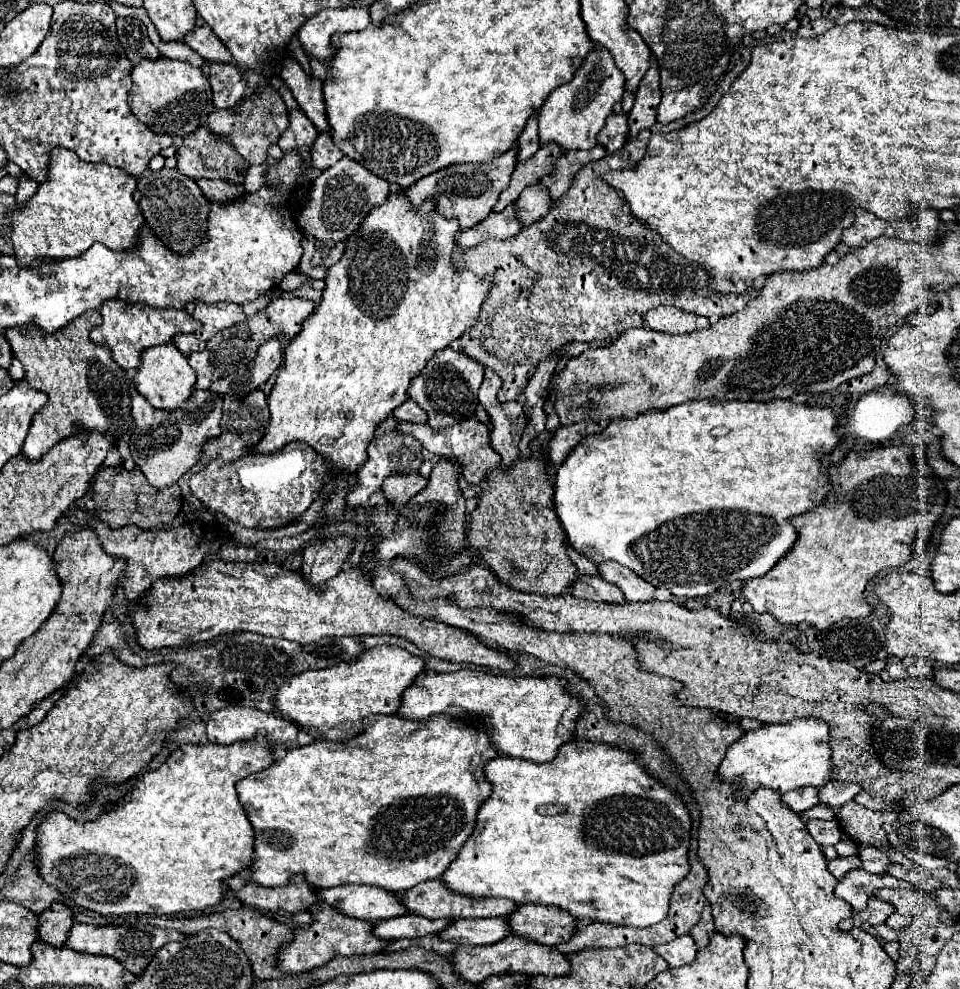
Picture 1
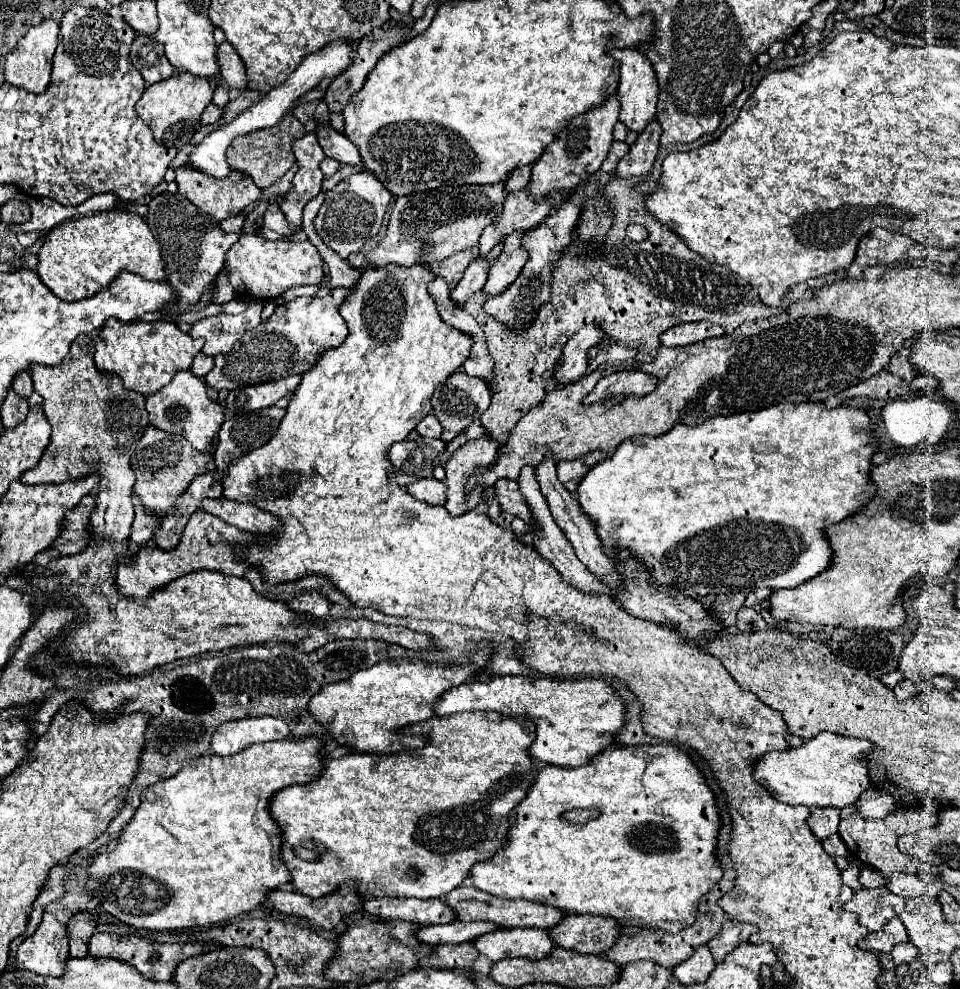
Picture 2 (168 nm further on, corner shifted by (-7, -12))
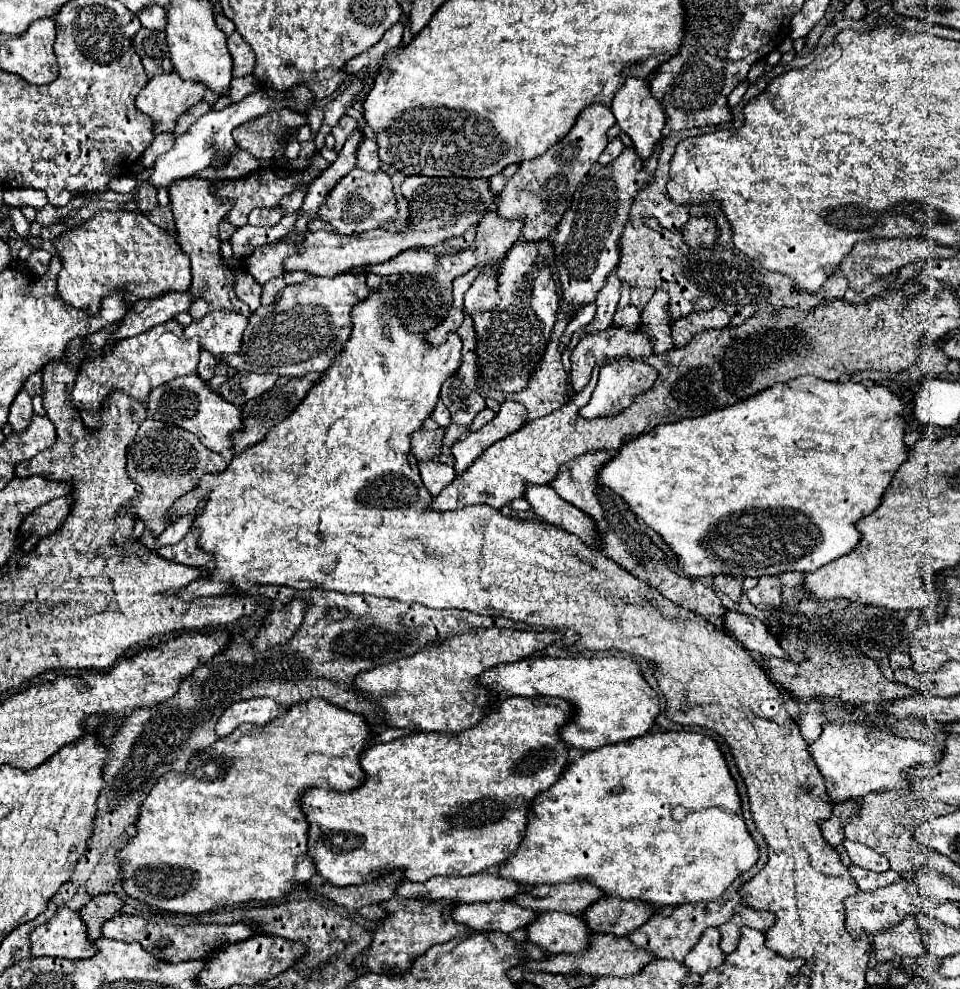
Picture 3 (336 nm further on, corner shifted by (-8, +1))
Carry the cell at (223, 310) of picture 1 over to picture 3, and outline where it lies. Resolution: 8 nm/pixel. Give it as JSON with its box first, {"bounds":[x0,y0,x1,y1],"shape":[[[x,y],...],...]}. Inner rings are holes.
{"bounds":[185,311,247,357],"shape":[[[215,311],[207,313],[199,321],[193,321],[185,329],[185,335],[199,337],[201,347],[219,357],[223,353],[237,353],[245,327],[247,327],[245,315],[237,311]]]}

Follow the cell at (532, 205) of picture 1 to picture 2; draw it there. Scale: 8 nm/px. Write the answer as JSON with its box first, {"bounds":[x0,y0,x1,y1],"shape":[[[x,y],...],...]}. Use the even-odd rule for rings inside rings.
{"bounds":[484,234,526,298],"shape":[[[510,234],[504,244],[502,252],[496,258],[494,266],[488,272],[488,280],[484,284],[484,296],[492,298],[502,294],[520,274],[520,268],[526,264],[526,254],[520,248],[520,240],[524,234]]]}

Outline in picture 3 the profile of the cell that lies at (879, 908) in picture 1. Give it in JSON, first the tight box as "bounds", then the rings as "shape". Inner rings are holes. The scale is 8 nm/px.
{"bounds":[873,917,925,961],"shape":[[[905,917],[897,925],[873,933],[873,951],[879,961],[917,957],[925,953],[923,937],[913,917]]]}

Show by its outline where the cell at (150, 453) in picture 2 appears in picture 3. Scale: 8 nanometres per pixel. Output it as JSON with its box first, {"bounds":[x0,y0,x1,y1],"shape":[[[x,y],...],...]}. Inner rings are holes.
{"bounds":[127,419,227,537],"shape":[[[145,419],[127,447],[127,469],[129,477],[141,487],[141,495],[131,505],[133,513],[145,521],[145,527],[157,537],[169,525],[167,511],[169,507],[189,491],[197,487],[197,481],[205,473],[217,473],[227,467],[227,461],[221,453],[213,453],[203,447],[199,439],[193,439],[191,433],[183,431],[181,427],[165,425],[155,419]]]}

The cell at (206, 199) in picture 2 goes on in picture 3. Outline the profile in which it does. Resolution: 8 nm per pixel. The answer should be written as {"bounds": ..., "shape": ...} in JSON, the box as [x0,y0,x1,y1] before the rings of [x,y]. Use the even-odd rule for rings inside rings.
{"bounds":[169,177,251,321],"shape":[[[185,177],[185,179],[177,179],[177,183],[173,183],[169,187],[169,199],[171,199],[171,209],[175,215],[175,225],[177,225],[177,237],[181,243],[181,249],[189,255],[191,259],[191,275],[193,275],[193,283],[191,283],[191,293],[193,293],[193,305],[189,309],[189,313],[193,315],[193,321],[201,319],[203,315],[207,315],[209,311],[217,311],[217,309],[231,309],[231,311],[239,311],[243,315],[251,315],[249,307],[245,307],[245,303],[241,303],[235,293],[233,293],[233,273],[225,269],[223,261],[221,261],[221,239],[219,239],[219,223],[225,219],[225,215],[231,211],[233,201],[225,199],[225,197],[217,197],[213,193],[215,183],[209,179],[201,179],[201,177]]]}

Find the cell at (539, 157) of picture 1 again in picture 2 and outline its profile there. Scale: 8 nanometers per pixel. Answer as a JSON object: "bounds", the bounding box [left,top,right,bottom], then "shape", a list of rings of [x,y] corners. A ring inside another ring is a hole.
{"bounds":[478,190,552,256],"shape":[[[526,190],[510,194],[504,202],[502,214],[488,228],[484,228],[484,232],[480,236],[480,244],[478,244],[480,256],[486,256],[508,234],[526,232],[530,228],[536,228],[550,212],[552,212],[552,206],[546,200],[532,202],[528,198]]]}

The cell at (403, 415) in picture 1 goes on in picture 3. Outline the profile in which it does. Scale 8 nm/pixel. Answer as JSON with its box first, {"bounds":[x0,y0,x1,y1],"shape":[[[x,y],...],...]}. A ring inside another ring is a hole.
{"bounds":[431,401,449,427],"shape":[[[441,401],[435,405],[435,409],[433,409],[431,413],[433,413],[431,419],[433,419],[439,427],[447,427],[447,425],[449,425],[449,409],[447,409]]]}

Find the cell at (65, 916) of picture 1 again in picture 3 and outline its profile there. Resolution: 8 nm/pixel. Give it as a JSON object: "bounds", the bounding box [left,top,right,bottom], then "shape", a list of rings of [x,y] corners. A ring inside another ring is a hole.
{"bounds":[79,893,123,943],"shape":[[[107,893],[107,895],[97,895],[93,897],[81,911],[79,911],[79,917],[81,921],[85,923],[87,927],[87,939],[93,943],[101,937],[101,925],[115,917],[119,913],[119,909],[123,907],[123,901],[113,895],[113,893]]]}

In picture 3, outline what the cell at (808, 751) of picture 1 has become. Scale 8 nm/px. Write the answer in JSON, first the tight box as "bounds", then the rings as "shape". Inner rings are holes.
{"bounds":[809,721,943,803],"shape":[[[861,721],[825,723],[819,739],[809,745],[809,753],[825,779],[831,803],[841,803],[873,791],[897,791],[907,787],[907,769],[937,763],[943,753],[943,741],[939,737],[929,737],[927,741],[903,739],[893,735],[889,729],[875,729],[871,723]]]}

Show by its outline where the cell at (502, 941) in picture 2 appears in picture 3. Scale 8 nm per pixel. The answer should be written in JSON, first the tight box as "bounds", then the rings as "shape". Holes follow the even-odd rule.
{"bounds":[525,913,589,955],"shape":[[[539,913],[535,921],[531,921],[525,927],[525,943],[537,945],[539,949],[543,949],[549,955],[555,953],[579,953],[585,949],[585,945],[589,945],[589,929],[583,923],[583,919],[579,915],[571,915],[571,913]]]}

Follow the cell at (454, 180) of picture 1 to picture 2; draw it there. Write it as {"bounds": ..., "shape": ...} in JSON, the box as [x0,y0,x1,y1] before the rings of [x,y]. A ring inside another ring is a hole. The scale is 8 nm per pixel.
{"bounds":[346,182,504,270],"shape":[[[504,182],[492,186],[448,186],[400,196],[392,206],[384,240],[366,254],[354,252],[346,262],[356,270],[384,268],[386,264],[404,268],[410,268],[412,264],[436,264],[460,250],[476,248],[482,230],[502,212],[504,200]]]}

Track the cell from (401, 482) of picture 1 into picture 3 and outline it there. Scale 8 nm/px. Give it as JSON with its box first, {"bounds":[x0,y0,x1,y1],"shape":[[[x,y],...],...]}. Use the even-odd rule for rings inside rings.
{"bounds":[419,461,455,497],"shape":[[[439,461],[419,463],[419,471],[421,471],[423,485],[429,489],[429,493],[433,497],[439,495],[455,479],[455,469],[451,465],[443,465]]]}

